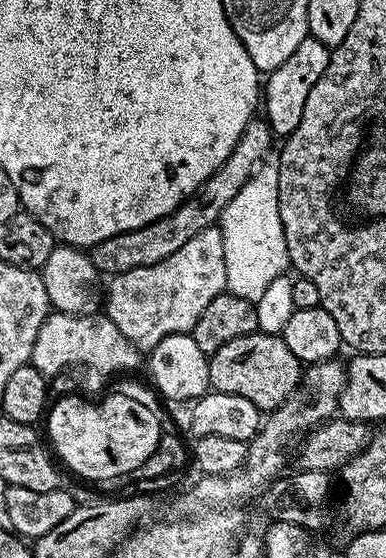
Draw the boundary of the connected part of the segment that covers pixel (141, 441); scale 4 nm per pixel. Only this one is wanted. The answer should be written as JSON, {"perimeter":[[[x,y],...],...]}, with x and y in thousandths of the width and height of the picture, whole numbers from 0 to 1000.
{"perimeter":[[[298,703],[249,724],[236,717],[212,717],[205,710],[163,710],[145,724],[140,719],[130,726],[117,746],[119,760],[119,780],[140,815],[174,830],[179,844],[197,846],[225,860],[337,855],[355,835],[365,835],[365,828],[376,828],[376,821],[386,821],[396,806],[407,806],[417,780],[399,735],[319,703]]]}

